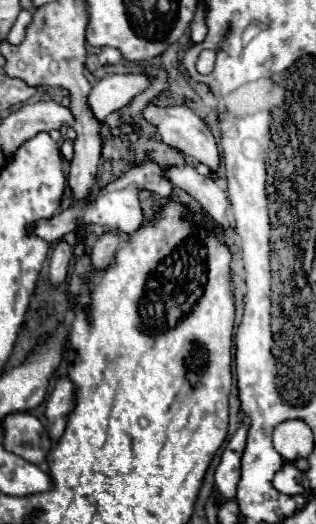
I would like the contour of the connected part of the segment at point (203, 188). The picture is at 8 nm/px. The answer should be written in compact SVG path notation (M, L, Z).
M180 166L180 168L164 168L166 176L172 180L172 184L184 192L188 192L194 200L198 200L204 208L204 212L222 228L230 226L230 220L226 216L226 210L230 206L226 188L222 182L216 182L208 176L198 174L190 166Z

